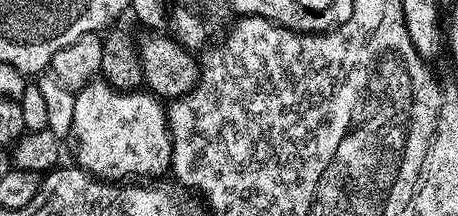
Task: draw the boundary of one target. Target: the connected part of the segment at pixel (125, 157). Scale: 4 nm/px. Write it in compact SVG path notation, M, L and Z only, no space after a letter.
M96 77L75 92L73 129L69 136L75 142L74 162L99 179L127 181L130 175L159 175L171 166L171 129L167 126L164 104L143 89L121 91Z

